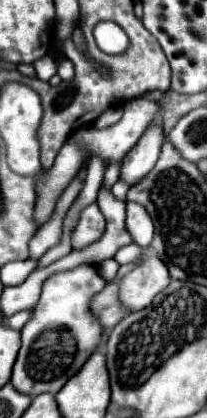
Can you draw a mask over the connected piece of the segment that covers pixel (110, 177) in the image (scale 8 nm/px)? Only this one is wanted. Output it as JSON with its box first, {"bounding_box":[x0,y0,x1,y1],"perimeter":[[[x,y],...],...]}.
{"bounding_box":[104,161,122,187],"perimeter":[[[110,161],[106,167],[106,175],[104,175],[104,187],[112,187],[112,183],[120,177],[120,165],[122,161]]]}

